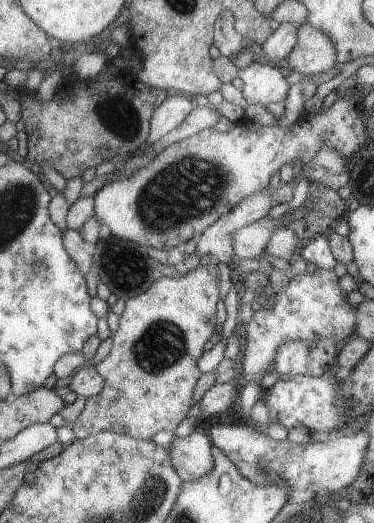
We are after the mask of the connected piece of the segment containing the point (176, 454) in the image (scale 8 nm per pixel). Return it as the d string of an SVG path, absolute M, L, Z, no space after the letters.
M200 431L187 436L174 436L169 443L169 461L182 482L195 480L210 471L212 443Z

